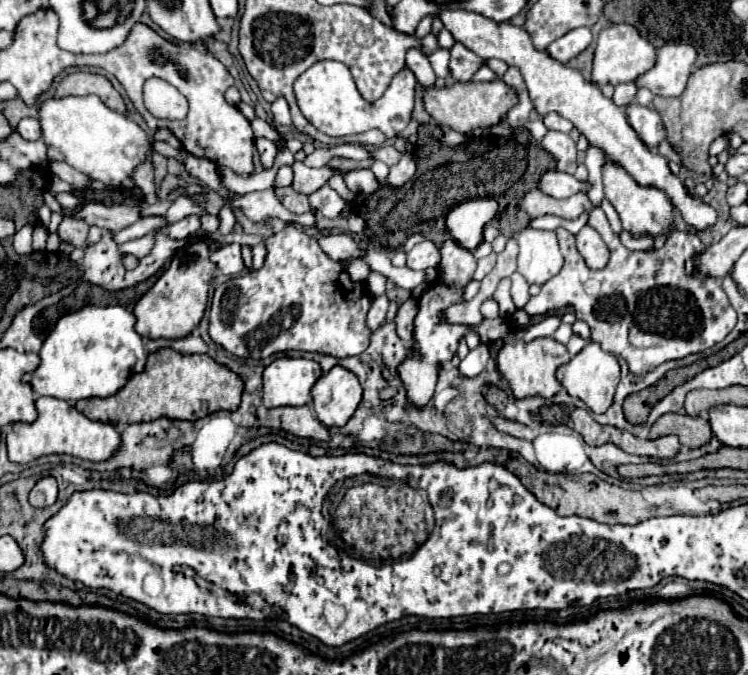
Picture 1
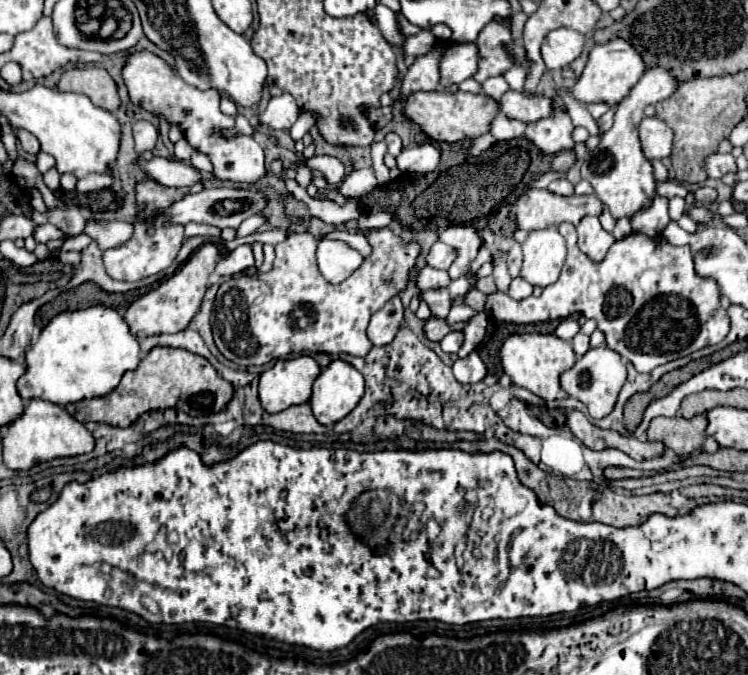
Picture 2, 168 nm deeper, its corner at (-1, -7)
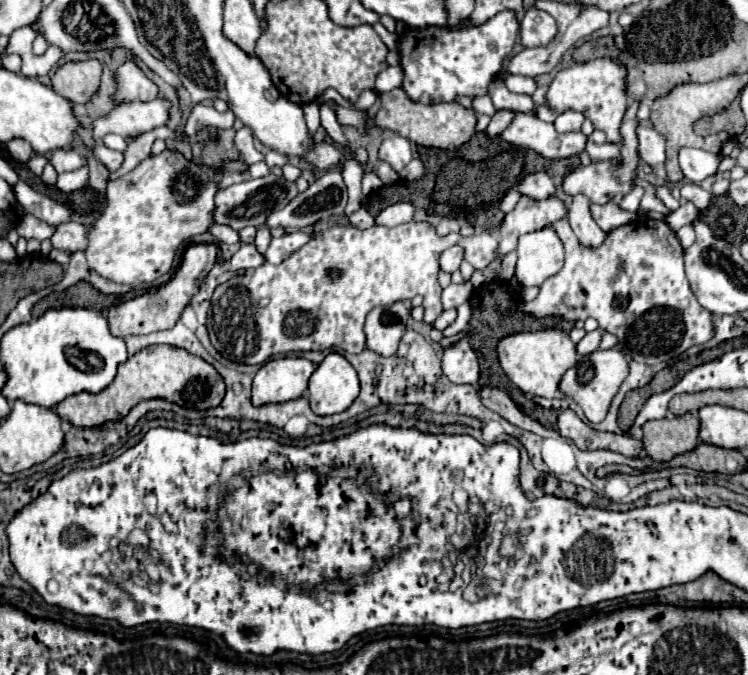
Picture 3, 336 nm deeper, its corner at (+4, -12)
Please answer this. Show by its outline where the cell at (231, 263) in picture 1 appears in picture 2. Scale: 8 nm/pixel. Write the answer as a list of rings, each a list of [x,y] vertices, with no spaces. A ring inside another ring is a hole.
[[[239,245],[235,251],[231,251],[227,257],[223,257],[217,267],[215,273],[221,277],[233,277],[249,267],[253,267],[253,253],[251,253],[251,245]]]

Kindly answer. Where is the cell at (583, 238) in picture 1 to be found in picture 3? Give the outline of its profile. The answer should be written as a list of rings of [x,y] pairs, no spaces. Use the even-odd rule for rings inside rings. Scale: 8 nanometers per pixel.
[[[574,196],[572,206],[568,210],[568,220],[582,246],[600,246],[604,242],[606,232],[602,232],[600,226],[592,220],[590,200],[586,196]]]

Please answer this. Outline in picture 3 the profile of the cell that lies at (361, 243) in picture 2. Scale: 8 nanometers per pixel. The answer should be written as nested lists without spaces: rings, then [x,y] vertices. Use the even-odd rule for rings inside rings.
[[[292,232],[292,234],[284,234],[280,238],[272,238],[264,258],[270,264],[280,264],[288,256],[292,256],[292,252],[302,248],[308,240],[310,240],[310,234],[306,234],[306,232]]]

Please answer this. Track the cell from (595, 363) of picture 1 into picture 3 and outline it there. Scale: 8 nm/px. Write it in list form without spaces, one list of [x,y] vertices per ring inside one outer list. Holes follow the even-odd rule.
[[[620,348],[596,350],[588,356],[582,356],[580,362],[562,376],[560,390],[566,396],[570,396],[574,402],[580,404],[580,408],[584,410],[584,416],[590,422],[602,422],[608,414],[612,398],[616,396],[616,392],[626,376],[628,376],[628,360],[626,360],[624,352],[620,352]]]

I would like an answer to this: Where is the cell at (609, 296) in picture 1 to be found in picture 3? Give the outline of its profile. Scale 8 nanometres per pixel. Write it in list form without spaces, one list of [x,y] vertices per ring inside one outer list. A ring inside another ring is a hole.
[[[568,218],[558,220],[556,224],[552,224],[552,228],[564,242],[566,262],[558,274],[550,276],[542,284],[540,294],[532,302],[522,304],[524,312],[534,314],[536,318],[562,316],[572,322],[584,322],[586,318],[594,318],[598,320],[600,328],[618,336],[618,346],[628,358],[644,364],[670,362],[690,346],[704,344],[712,338],[712,314],[706,308],[702,308],[696,296],[692,294],[684,274],[684,250],[680,246],[676,232],[664,220],[632,220],[630,224],[624,224],[608,232],[600,248],[584,248],[576,240],[568,224]]]

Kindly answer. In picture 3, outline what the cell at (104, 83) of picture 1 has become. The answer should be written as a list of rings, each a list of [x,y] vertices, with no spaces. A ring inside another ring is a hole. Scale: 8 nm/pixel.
[[[98,60],[66,62],[52,76],[52,88],[70,102],[84,104],[98,90],[102,66]]]

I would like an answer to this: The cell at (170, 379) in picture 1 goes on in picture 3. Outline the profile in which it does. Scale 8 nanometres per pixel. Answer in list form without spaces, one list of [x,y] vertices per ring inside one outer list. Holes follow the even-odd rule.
[[[158,344],[158,346],[148,346],[134,356],[130,356],[124,364],[118,366],[118,374],[110,386],[106,386],[98,394],[88,394],[80,392],[74,396],[64,398],[62,402],[56,404],[56,414],[70,422],[72,426],[82,426],[82,428],[92,428],[100,426],[108,420],[120,420],[130,412],[132,406],[136,406],[142,400],[148,398],[166,398],[170,402],[176,402],[184,408],[198,408],[206,410],[212,406],[218,406],[224,398],[226,386],[218,370],[204,362],[198,356],[192,356],[184,348],[168,346],[168,344]]]

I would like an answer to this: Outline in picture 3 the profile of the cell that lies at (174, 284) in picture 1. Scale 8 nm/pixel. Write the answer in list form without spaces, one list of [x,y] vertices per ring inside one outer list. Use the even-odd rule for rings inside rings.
[[[188,244],[182,254],[182,262],[180,262],[176,274],[164,286],[160,286],[154,292],[146,292],[142,296],[136,296],[132,300],[126,300],[118,306],[108,308],[108,326],[110,326],[112,336],[126,338],[132,334],[148,334],[148,332],[172,328],[178,322],[186,304],[198,292],[206,274],[212,270],[212,258],[216,264],[216,256],[218,256],[216,244]]]

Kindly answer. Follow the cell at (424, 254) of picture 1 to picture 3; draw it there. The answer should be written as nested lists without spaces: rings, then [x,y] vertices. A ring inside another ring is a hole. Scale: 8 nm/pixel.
[[[452,246],[440,256],[440,268],[444,272],[454,272],[460,268],[460,262],[464,258],[464,248],[462,246]]]

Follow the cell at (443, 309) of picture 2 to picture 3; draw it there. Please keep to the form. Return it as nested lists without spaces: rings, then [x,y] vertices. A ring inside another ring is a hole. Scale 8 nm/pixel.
[[[408,222],[394,228],[372,226],[366,230],[358,230],[352,224],[348,226],[332,226],[324,232],[316,232],[308,244],[304,244],[296,254],[292,254],[282,264],[274,266],[264,262],[260,268],[238,274],[232,280],[220,284],[214,290],[212,306],[208,310],[208,332],[214,348],[228,360],[238,364],[264,364],[268,358],[276,354],[288,352],[348,352],[358,354],[364,350],[364,318],[374,306],[394,304],[398,300],[412,300],[416,294],[424,296],[426,314],[432,314],[432,322],[440,316],[440,284],[438,273],[440,264],[438,256],[446,248],[460,245],[465,250],[464,259],[470,262],[476,270],[482,270],[494,260],[494,250],[500,242],[498,230],[491,232],[476,232],[470,238],[462,238],[459,233],[448,236],[434,234],[434,226],[428,222]],[[330,270],[338,272],[336,278],[330,278]],[[256,308],[258,312],[250,312]]]

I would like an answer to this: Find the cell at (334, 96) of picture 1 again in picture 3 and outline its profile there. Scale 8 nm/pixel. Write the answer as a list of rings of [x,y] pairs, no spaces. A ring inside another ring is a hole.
[[[394,134],[382,142],[378,158],[388,162],[396,172],[400,172],[412,160],[412,148],[406,138]]]

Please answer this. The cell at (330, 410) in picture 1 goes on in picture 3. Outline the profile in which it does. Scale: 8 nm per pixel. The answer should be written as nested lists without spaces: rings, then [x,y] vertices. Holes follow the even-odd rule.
[[[330,352],[310,376],[310,408],[320,414],[344,412],[358,396],[360,382],[352,364],[338,352]]]

